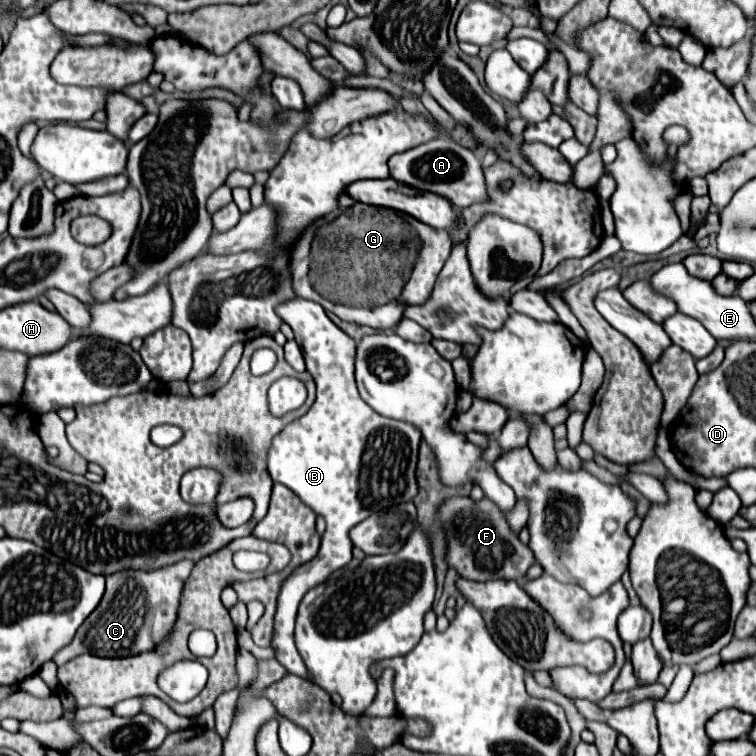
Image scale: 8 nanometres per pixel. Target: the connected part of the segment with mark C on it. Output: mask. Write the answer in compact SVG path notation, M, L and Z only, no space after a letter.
M190 560L160 568L156 572L118 572L106 578L106 592L98 608L80 626L74 640L62 648L52 660L60 666L84 652L104 658L126 658L154 650L164 642L176 626L180 598L190 578Z

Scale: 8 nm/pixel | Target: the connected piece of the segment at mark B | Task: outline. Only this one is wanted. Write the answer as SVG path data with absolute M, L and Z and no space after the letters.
M300 298L300 300L290 300L288 304L280 306L278 312L280 312L280 318L292 326L296 334L296 342L304 354L304 360L308 362L308 372L312 374L316 382L316 402L302 418L290 422L280 434L274 436L268 448L268 454L266 454L266 466L274 482L280 482L286 488L290 488L308 508L314 510L314 514L324 516L326 532L322 536L322 546L320 546L318 556L310 560L308 564L302 564L300 568L296 568L296 572L292 572L292 576L284 582L280 590L280 600L278 600L278 610L276 610L276 640L272 642L272 648L276 650L276 660L284 664L288 672L304 680L310 680L312 676L294 646L294 620L296 620L298 604L310 588L314 588L316 584L322 584L332 572L350 564L352 560L350 530L356 524L360 524L368 516L388 506L414 500L414 496L418 494L416 458L418 458L418 444L420 444L422 434L408 422L384 418L382 414L374 412L368 404L364 404L364 400L360 400L360 394L354 382L354 368L352 368L352 360L356 354L356 342L328 318L328 314L324 312L320 304Z

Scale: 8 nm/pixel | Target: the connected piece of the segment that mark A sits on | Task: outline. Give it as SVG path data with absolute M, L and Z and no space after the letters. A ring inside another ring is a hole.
M434 138L416 148L400 152L388 160L388 166L390 166L390 176L394 180L400 180L414 188L422 188L426 192L448 196L460 210L470 204L490 200L484 174L482 174L482 166L480 166L480 158L476 156L474 150L450 138Z

